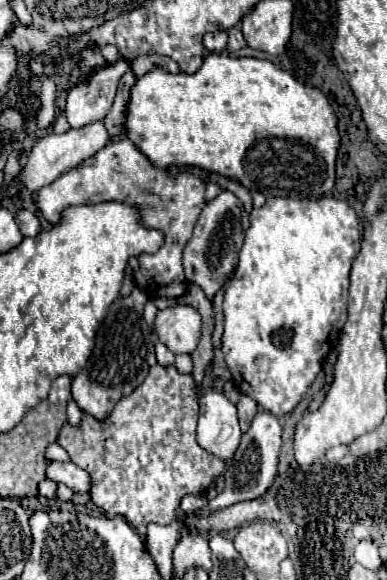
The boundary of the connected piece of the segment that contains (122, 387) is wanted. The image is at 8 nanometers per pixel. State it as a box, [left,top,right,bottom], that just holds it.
[71,289,155,419]

